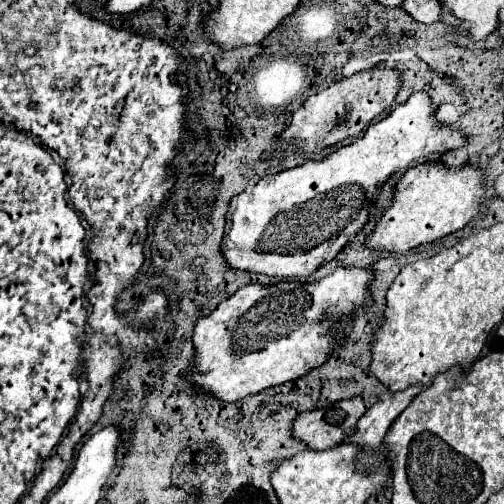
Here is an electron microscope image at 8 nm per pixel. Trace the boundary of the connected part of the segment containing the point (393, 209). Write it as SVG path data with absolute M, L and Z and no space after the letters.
M426 162L416 166L398 182L394 200L380 216L374 232L366 240L366 246L376 250L406 252L452 234L482 216L480 210L484 204L484 190L484 170L480 166L462 164L452 168L444 162Z

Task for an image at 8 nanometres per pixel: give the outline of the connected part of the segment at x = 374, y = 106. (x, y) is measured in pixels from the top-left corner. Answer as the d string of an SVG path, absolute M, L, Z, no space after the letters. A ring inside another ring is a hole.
M376 66L372 70L364 70L354 76L342 78L334 82L330 88L310 96L294 112L290 126L284 130L282 136L286 140L296 140L306 152L336 144L348 136L358 136L368 124L372 124L394 102L398 88L400 88L398 72L384 66Z

